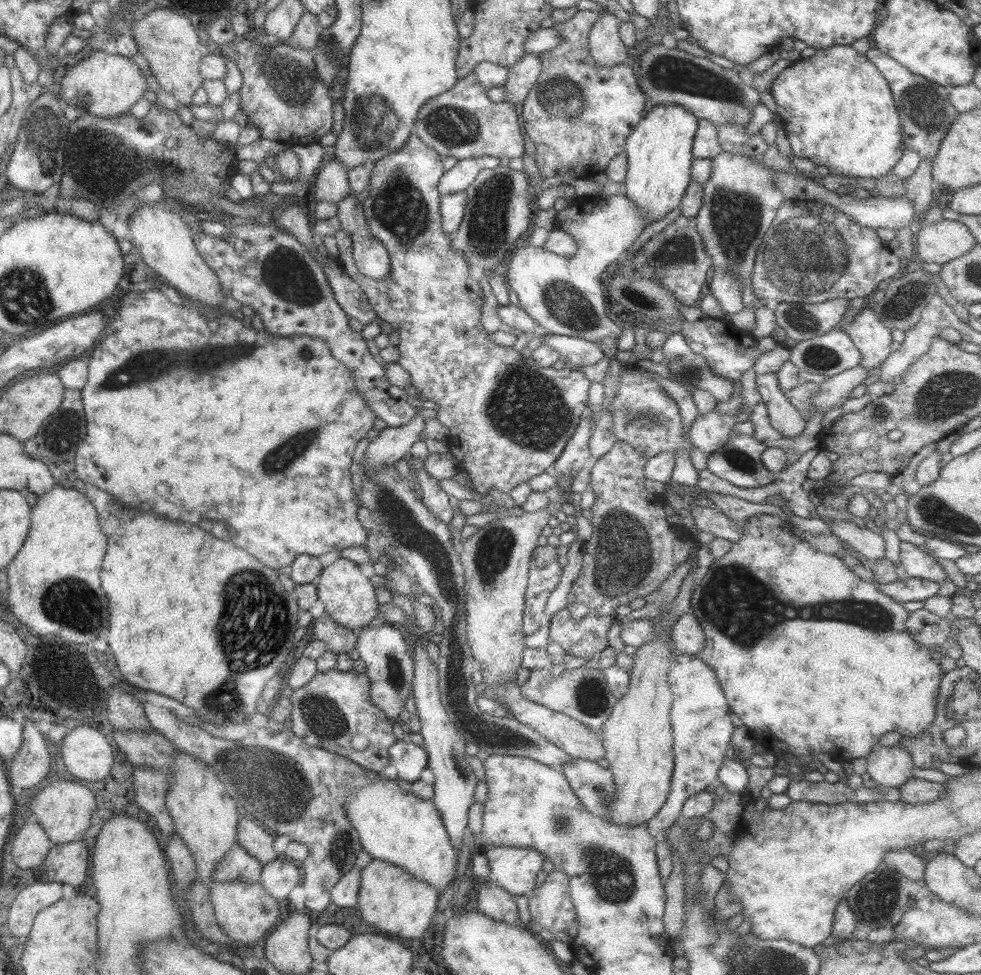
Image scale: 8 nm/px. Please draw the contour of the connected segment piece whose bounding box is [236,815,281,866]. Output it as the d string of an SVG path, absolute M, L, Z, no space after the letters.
M240 816L238 821L238 843L250 856L260 861L262 866L280 858L281 855L274 850L274 838L267 828L262 827L252 816Z

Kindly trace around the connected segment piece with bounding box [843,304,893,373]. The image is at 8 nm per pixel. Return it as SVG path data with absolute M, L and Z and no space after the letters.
M870 304L863 306L850 326L846 326L843 331L849 334L854 346L860 351L859 365L869 372L877 372L892 352L891 330L878 318Z

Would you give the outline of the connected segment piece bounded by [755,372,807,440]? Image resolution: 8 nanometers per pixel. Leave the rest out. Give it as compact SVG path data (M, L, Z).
M776 372L758 374L755 379L761 402L766 404L771 428L786 439L798 439L807 423L781 390Z

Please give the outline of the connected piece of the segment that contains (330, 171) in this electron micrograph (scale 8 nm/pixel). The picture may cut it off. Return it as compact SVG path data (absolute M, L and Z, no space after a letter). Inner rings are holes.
M330 158L326 164L322 165L322 169L318 169L309 190L308 200L311 203L322 201L338 204L340 199L348 195L353 193L349 186L347 168L334 158Z

